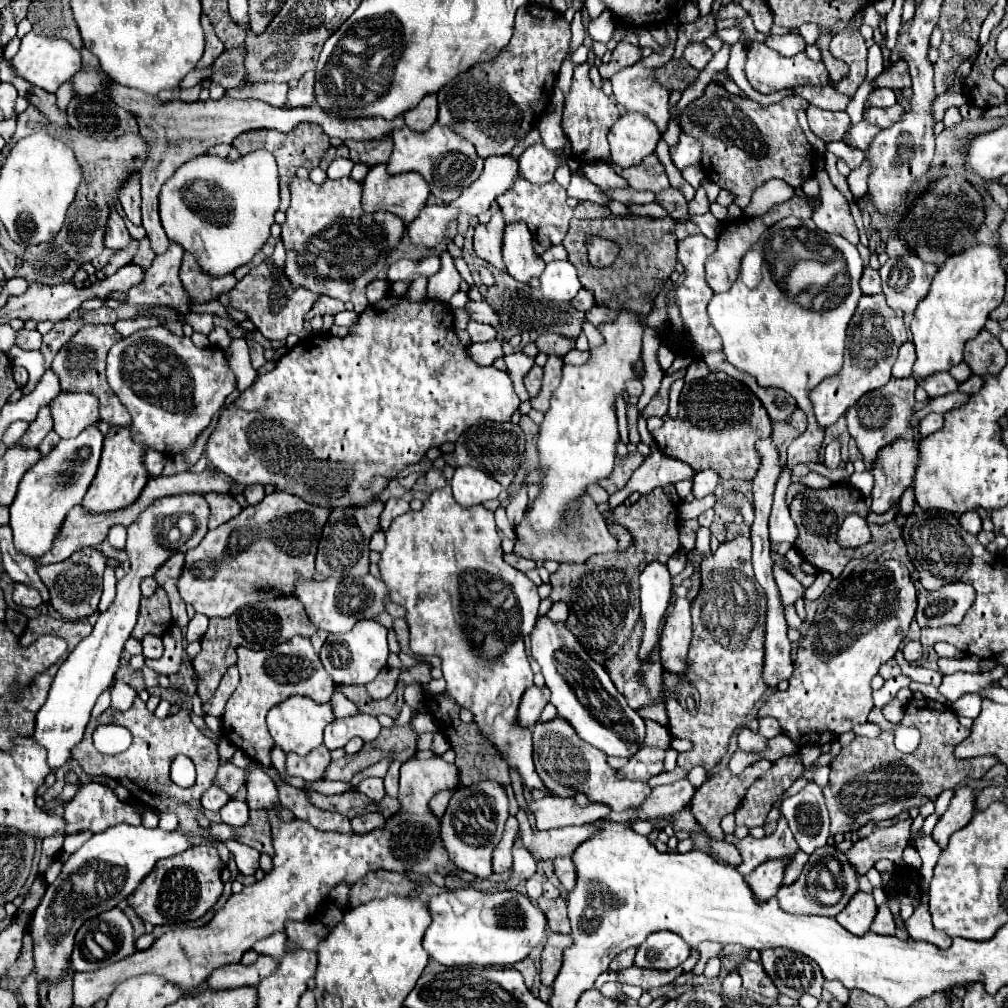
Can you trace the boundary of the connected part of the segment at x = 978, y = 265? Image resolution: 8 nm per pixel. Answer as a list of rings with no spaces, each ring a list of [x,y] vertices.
[[[976,243],[964,251],[950,255],[938,269],[930,293],[918,303],[910,325],[916,345],[914,373],[926,377],[928,373],[948,371],[962,361],[964,343],[980,333],[992,309],[1004,299],[1006,265],[996,245]]]

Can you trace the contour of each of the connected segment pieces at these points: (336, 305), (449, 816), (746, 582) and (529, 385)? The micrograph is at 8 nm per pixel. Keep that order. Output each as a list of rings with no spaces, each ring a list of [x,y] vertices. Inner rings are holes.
[[[320,297],[314,307],[306,313],[306,321],[310,321],[314,315],[336,315],[344,311],[344,303],[338,301],[338,299],[332,299],[332,297]]]
[[[480,781],[470,787],[458,787],[442,817],[442,839],[450,859],[458,869],[468,871],[480,879],[492,875],[492,851],[500,843],[508,819],[508,795],[496,781]]]
[[[738,535],[734,537],[732,541],[728,543],[722,543],[718,547],[716,553],[708,553],[702,557],[702,563],[700,563],[700,591],[696,595],[696,599],[692,601],[692,621],[694,621],[694,637],[692,637],[692,647],[690,647],[690,669],[684,673],[688,681],[694,683],[694,687],[698,689],[700,693],[700,703],[698,703],[698,713],[696,715],[690,715],[686,709],[682,709],[678,705],[678,701],[674,699],[674,693],[668,697],[668,703],[666,703],[666,709],[670,711],[670,735],[672,737],[680,737],[680,739],[690,739],[692,741],[692,749],[690,751],[684,751],[684,753],[678,753],[678,767],[684,767],[684,769],[692,769],[696,765],[704,765],[708,771],[714,769],[714,765],[724,757],[724,753],[728,751],[728,741],[732,737],[732,733],[748,719],[748,715],[752,713],[752,709],[756,707],[756,703],[762,699],[762,695],[766,693],[764,689],[764,681],[762,681],[762,649],[764,649],[764,629],[766,629],[766,591],[762,589],[762,585],[756,581],[754,577],[754,571],[752,571],[752,563],[750,563],[750,551],[752,551],[752,543],[750,543],[750,537],[746,535]]]
[[[534,365],[534,367],[530,369],[530,373],[526,375],[526,379],[524,379],[524,385],[526,385],[526,389],[528,389],[528,395],[530,395],[532,399],[540,393],[540,387],[542,387],[542,377],[544,377],[542,367]]]

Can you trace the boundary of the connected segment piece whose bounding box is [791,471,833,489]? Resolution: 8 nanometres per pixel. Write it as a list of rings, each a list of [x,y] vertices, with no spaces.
[[[813,471],[809,472],[803,478],[798,478],[793,473],[791,473],[791,481],[792,483],[803,483],[814,489],[829,488],[833,485],[833,483],[828,478],[823,477]]]

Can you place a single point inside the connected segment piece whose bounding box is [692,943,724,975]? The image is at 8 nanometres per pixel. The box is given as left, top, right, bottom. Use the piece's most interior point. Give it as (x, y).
(707, 950)

